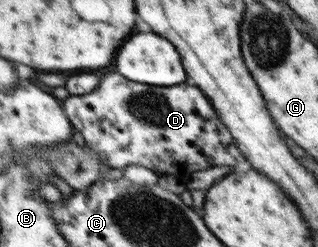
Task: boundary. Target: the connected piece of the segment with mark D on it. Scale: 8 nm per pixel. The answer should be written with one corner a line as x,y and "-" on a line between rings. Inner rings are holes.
112,72
100,79
98,88
94,92
84,93
80,96
71,95
64,99
63,112
72,126
80,131
85,144
112,169
124,169
128,165
140,165
151,169
158,176
175,176
188,178
198,170
209,170
212,166
236,166
244,157
234,142
234,138
208,98
196,86
176,84
170,87
148,86
136,84

